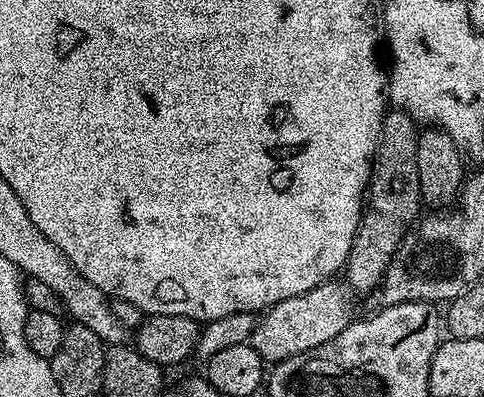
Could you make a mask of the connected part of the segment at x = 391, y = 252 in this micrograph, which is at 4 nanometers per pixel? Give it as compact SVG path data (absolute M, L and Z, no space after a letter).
M391 109L383 116L379 145L375 148L371 169L371 182L367 184L363 216L345 268L345 283L352 292L371 291L374 287L376 290L382 284L401 241L420 218L419 203L422 204L424 198L421 177L417 177L416 138L417 124L408 111Z

